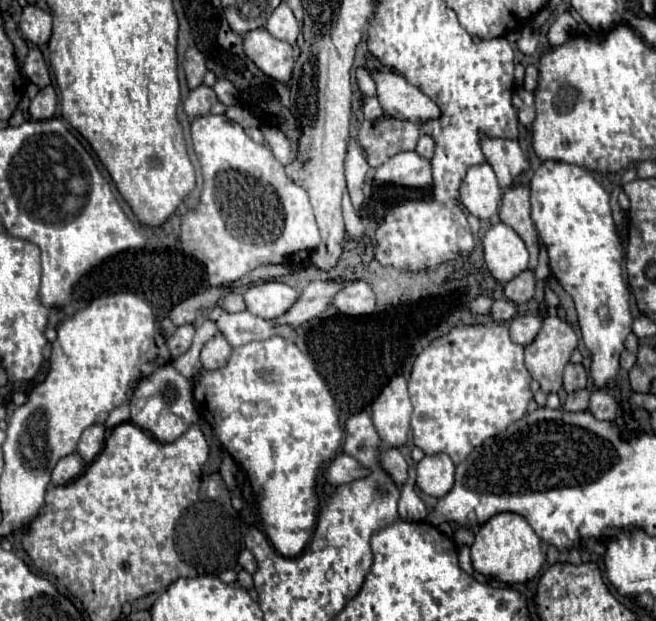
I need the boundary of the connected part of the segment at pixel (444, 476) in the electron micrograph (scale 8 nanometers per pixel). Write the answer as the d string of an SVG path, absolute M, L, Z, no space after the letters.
M448 454L424 456L416 466L416 484L422 492L442 498L454 486L454 472L456 466L448 458Z

